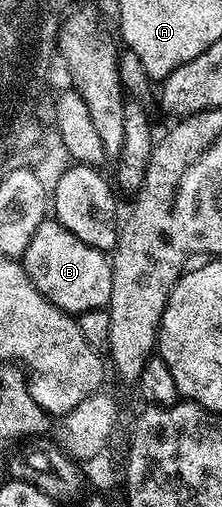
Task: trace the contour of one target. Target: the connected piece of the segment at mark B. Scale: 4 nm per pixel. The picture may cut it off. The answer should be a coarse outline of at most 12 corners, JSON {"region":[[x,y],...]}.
{"region":[[55,219],[31,235],[29,282],[63,312],[104,309],[113,266]]}

